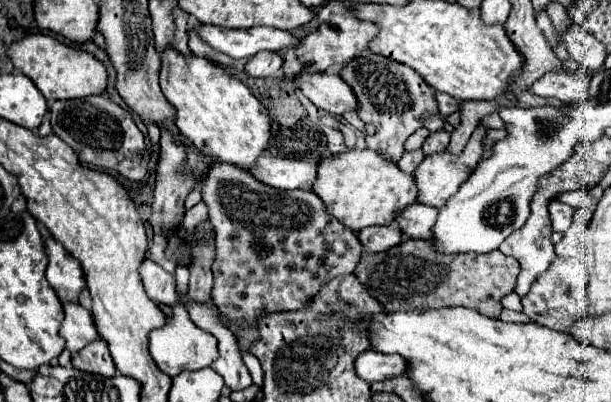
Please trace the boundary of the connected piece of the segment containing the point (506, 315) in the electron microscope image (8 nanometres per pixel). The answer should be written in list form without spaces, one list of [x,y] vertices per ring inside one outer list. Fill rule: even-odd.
[[[504,309],[500,313],[500,321],[504,321],[504,323],[530,323],[530,317],[526,317],[524,313],[516,313],[516,311]]]

